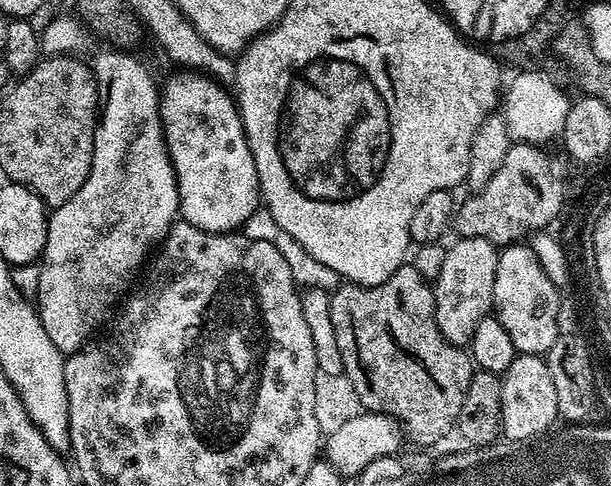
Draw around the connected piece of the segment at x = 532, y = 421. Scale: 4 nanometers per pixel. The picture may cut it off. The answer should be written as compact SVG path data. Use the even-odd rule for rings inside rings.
M518 354L506 368L501 380L501 432L513 441L525 435L539 436L558 421L559 392L554 369L539 354Z

